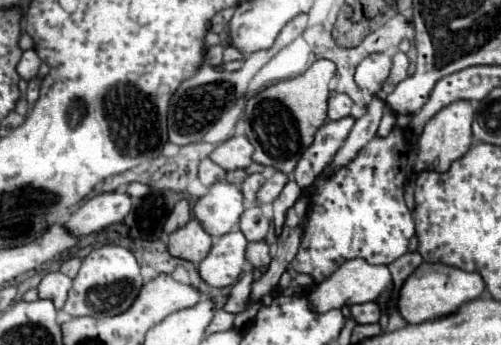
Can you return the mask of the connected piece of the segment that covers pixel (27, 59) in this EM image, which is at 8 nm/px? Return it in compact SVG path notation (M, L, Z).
M24 51L24 55L22 55L22 59L20 59L20 63L18 63L18 73L20 73L20 77L22 79L26 79L26 81L30 81L30 79L34 79L36 75L38 75L38 67L40 67L40 57L36 55L36 51Z

